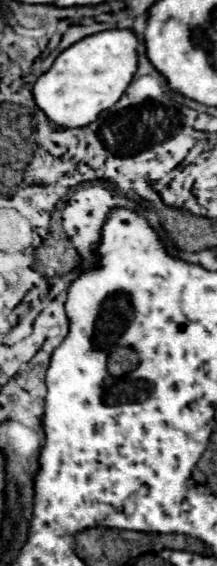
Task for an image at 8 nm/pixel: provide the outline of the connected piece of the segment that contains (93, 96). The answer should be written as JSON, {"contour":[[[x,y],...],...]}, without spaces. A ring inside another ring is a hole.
{"contour":[[[128,29],[100,31],[74,43],[58,55],[54,65],[36,81],[36,105],[58,127],[82,127],[92,123],[98,113],[110,109],[124,95],[138,69],[138,39]]]}

